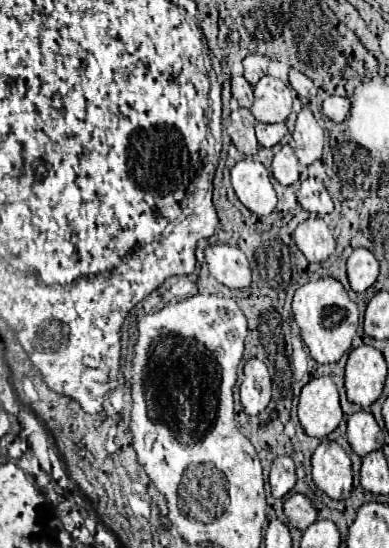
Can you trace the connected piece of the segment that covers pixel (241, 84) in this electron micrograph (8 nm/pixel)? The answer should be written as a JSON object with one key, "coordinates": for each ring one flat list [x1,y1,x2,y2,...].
{"coordinates":[[235,70,233,76,231,76,231,92,233,92,233,98,239,102,239,106,251,108,251,104,253,104,253,88,239,70]]}

